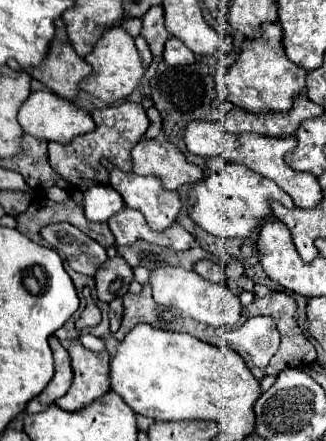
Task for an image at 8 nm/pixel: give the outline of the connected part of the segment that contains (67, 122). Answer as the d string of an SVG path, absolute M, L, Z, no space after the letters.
M33 91L27 97L27 101L21 105L17 119L19 119L19 123L23 123L25 133L45 139L45 141L57 141L57 143L69 143L73 137L95 129L95 123L85 109L81 109L79 105L75 105L51 91Z

